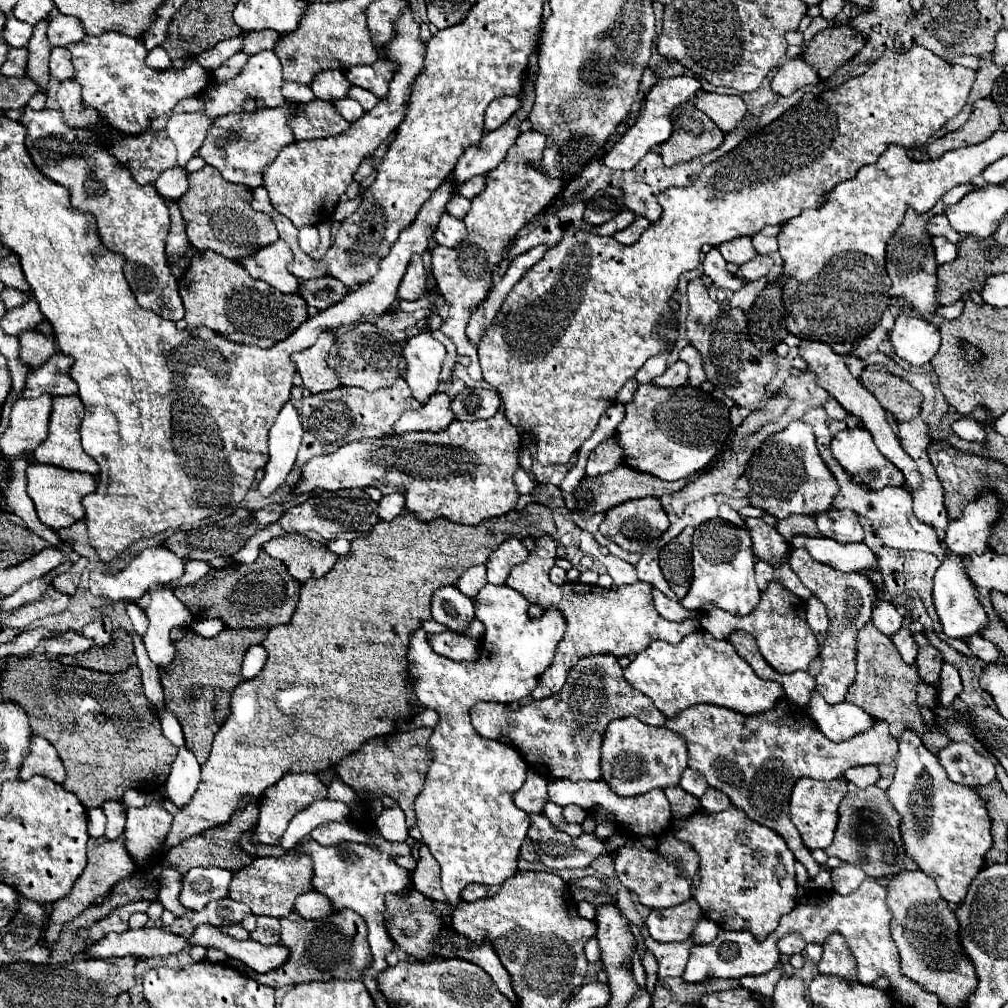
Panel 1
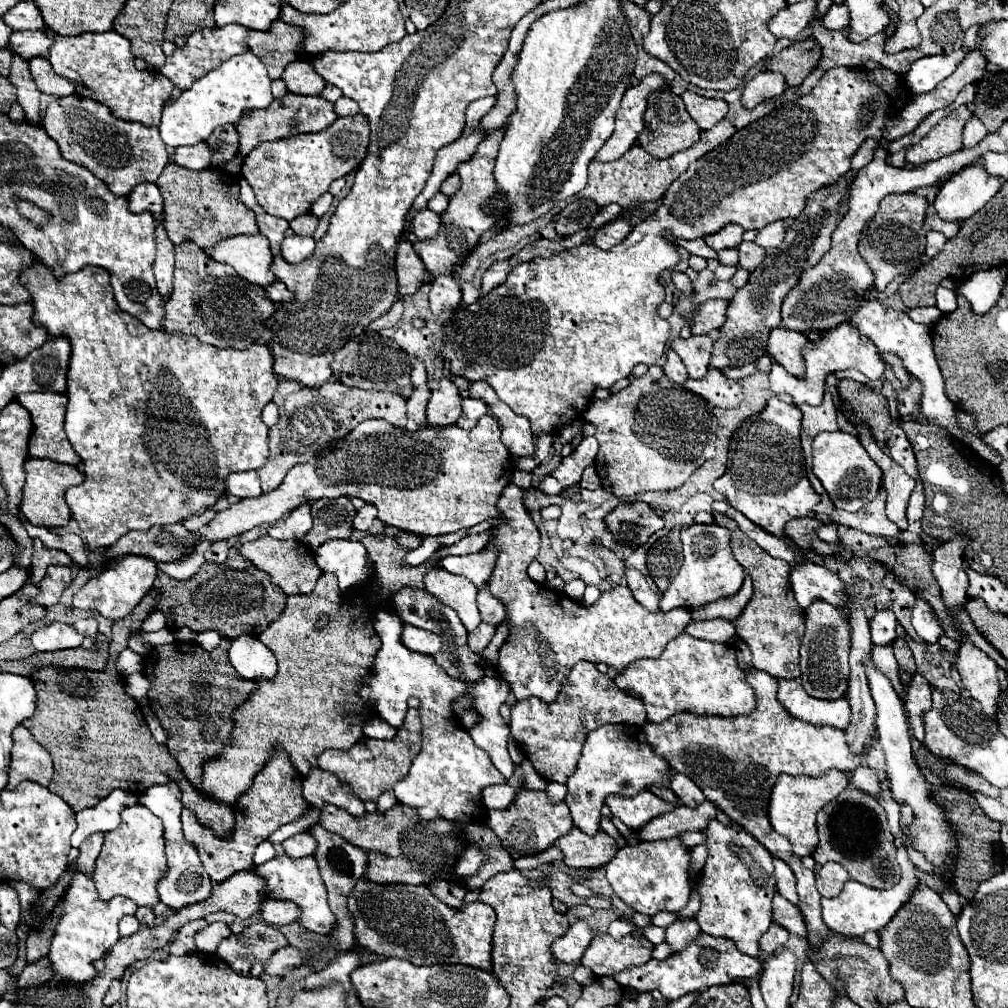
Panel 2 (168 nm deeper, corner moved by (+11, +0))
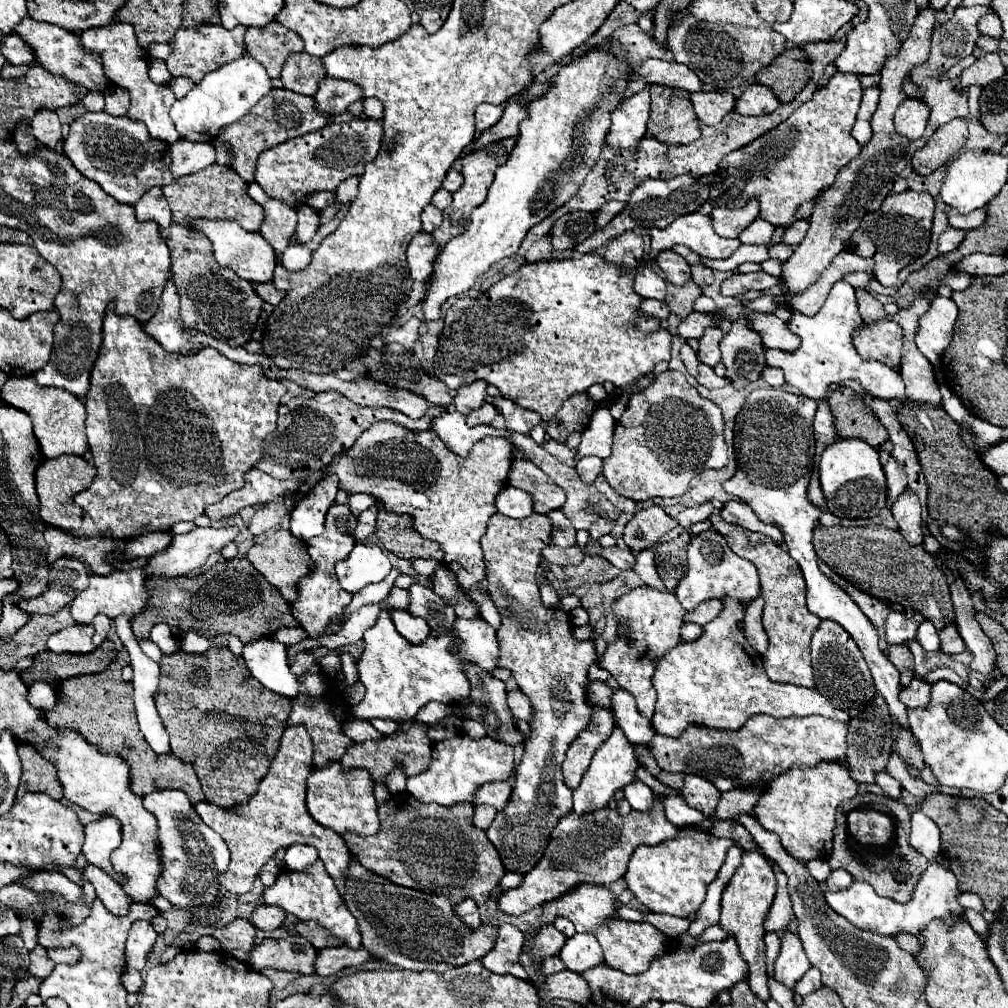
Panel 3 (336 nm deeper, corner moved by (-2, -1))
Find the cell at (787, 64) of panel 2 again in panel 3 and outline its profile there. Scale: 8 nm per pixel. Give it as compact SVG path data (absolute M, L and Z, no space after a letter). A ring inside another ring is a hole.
M801 48L783 50L783 54L775 58L775 62L755 74L755 82L771 88L781 104L789 104L803 90L811 76L811 70L807 66L809 60L805 58Z

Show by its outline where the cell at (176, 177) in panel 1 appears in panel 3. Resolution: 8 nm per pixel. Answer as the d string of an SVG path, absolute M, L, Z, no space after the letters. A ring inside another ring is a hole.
M155 186L155 188L147 190L147 194L143 194L143 198L135 204L135 214L137 214L139 222L151 220L151 222L157 222L163 228L171 226L171 222L173 222L167 198L163 196L159 186Z

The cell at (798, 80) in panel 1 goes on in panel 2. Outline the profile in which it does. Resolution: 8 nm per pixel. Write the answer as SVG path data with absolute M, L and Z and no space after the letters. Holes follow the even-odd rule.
M760 71L756 77L752 77L746 83L744 93L742 93L742 105L746 109L752 109L752 107L756 107L758 103L762 103L766 99L782 95L786 89L788 89L786 79L782 79L780 73Z

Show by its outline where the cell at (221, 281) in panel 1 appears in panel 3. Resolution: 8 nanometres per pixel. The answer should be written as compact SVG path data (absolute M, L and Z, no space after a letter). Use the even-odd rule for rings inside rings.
M171 224L159 232L171 250L171 278L181 296L181 318L185 328L205 332L229 346L245 346L251 340L263 306L263 300L255 294L251 282L239 280L229 268L221 268L213 258L211 242L203 234L181 224Z

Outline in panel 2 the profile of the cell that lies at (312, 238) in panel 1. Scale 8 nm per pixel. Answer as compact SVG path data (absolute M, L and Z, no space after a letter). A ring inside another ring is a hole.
M290 235L282 241L282 257L288 263L300 263L314 253L314 247L316 247L316 241L312 237Z

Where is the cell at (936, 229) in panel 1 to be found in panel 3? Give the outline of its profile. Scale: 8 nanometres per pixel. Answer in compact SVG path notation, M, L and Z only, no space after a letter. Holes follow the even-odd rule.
M987 206L983 210L975 210L971 214L959 214L957 210L949 210L949 226L959 228L959 230L973 230L979 228L987 220Z

